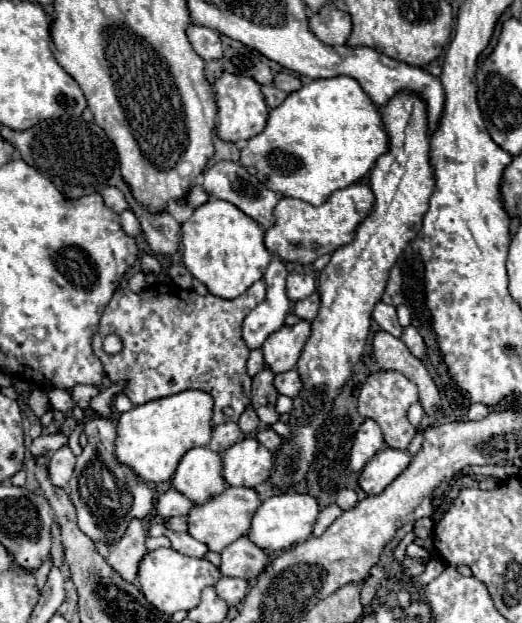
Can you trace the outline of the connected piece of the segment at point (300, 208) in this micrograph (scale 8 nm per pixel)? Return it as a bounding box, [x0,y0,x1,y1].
[265,184,373,264]

